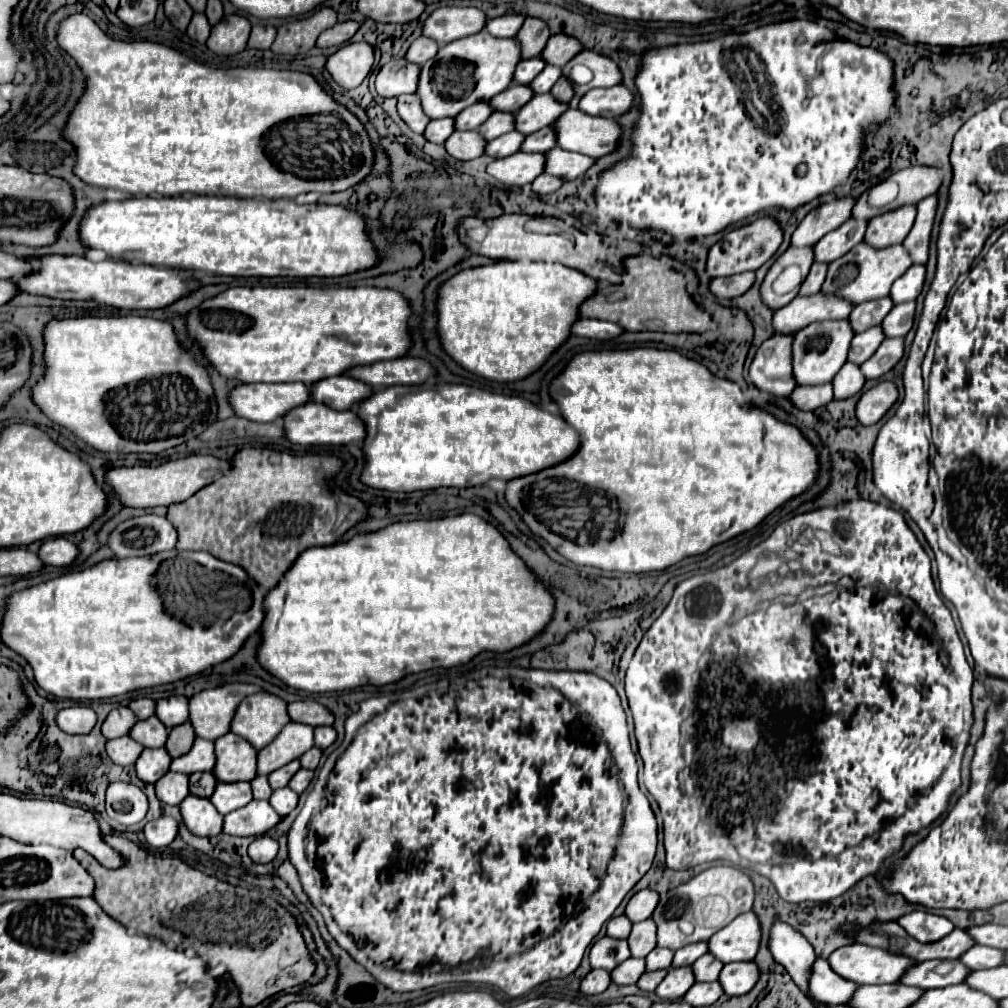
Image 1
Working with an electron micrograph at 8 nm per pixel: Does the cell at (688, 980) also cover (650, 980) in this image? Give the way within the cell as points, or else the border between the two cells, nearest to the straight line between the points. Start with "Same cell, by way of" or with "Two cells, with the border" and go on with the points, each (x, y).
Two cells, with the border (654, 992), (661, 985), (663, 978), (667, 976), (668, 969)

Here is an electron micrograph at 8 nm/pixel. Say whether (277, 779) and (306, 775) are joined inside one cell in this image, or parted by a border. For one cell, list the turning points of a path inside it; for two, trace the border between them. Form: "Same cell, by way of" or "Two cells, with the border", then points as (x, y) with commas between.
Two cells, with the border (287, 786), (287, 784), (291, 781), (292, 775), (296, 774), (302, 767)

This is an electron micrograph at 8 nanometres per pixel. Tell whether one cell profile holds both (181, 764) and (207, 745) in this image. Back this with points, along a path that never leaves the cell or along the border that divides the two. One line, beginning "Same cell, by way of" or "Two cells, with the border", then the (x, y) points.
Same cell, by way of (195, 754)

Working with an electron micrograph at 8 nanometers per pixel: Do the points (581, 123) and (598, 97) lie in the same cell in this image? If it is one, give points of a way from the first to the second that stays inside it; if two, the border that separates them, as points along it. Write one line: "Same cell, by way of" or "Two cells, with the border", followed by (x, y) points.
Two cells, with the border (579, 110), (591, 116), (600, 116), (601, 118), (615, 119)

